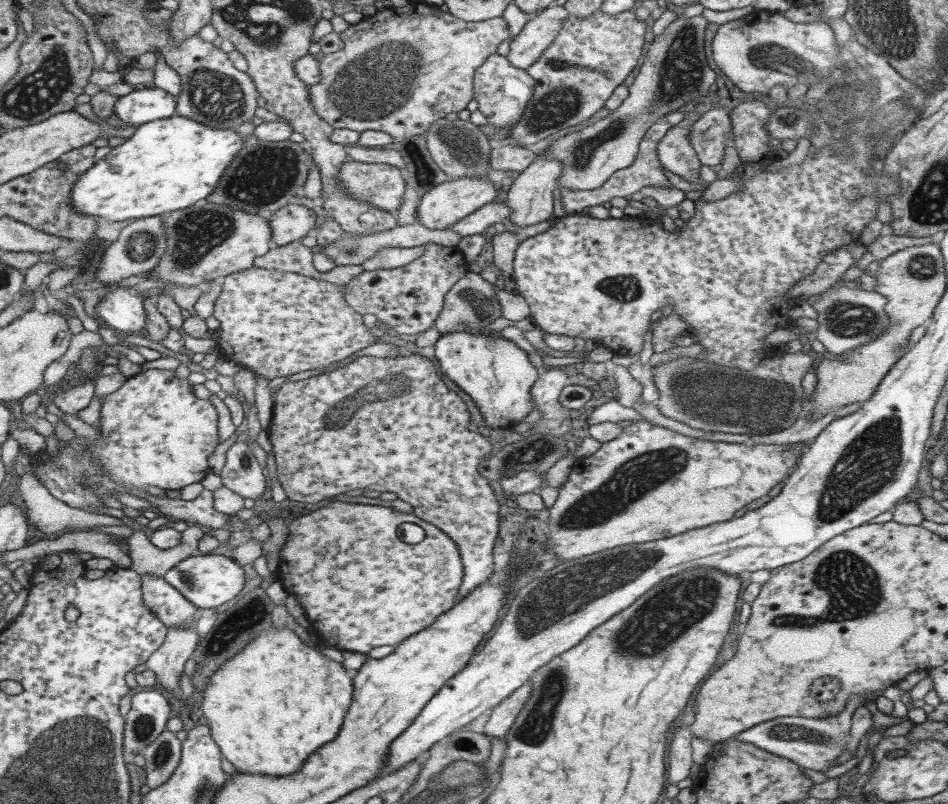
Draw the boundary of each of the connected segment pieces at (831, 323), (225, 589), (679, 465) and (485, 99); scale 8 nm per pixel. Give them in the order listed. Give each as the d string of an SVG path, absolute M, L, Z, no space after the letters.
M831 286L818 296L818 301L810 301L818 313L816 338L830 353L835 355L848 353L849 350L882 336L891 326L891 320L885 311L888 300L879 292L866 291L862 288L850 289L846 286L836 289L835 286Z
M230 554L193 555L178 562L166 575L164 581L170 584L186 600L198 609L218 608L238 596L245 587L244 568L236 564Z
M632 421L632 424L624 427L623 431L615 439L602 443L602 446L594 454L575 460L568 480L559 488L558 497L554 505L549 508L550 516L546 523L547 527L545 528L548 534L548 539L546 540L547 546L553 548L556 557L561 561L576 560L618 546L642 544L643 542L670 538L671 536L682 534L689 530L702 528L716 524L717 522L726 522L733 519L734 514L738 510L742 510L744 506L750 504L750 502L754 502L757 498L766 496L776 484L784 481L789 476L798 459L801 457L804 443L797 442L789 445L773 445L770 443L755 443L752 440L745 443L705 441L704 439L695 439L694 437L682 435L666 427L649 423L648 421Z
M496 52L491 54L482 63L482 66L475 70L473 100L478 103L478 110L486 116L488 124L504 128L520 122L528 102L534 95L535 88L536 81L528 75L526 70L512 66L507 56Z

